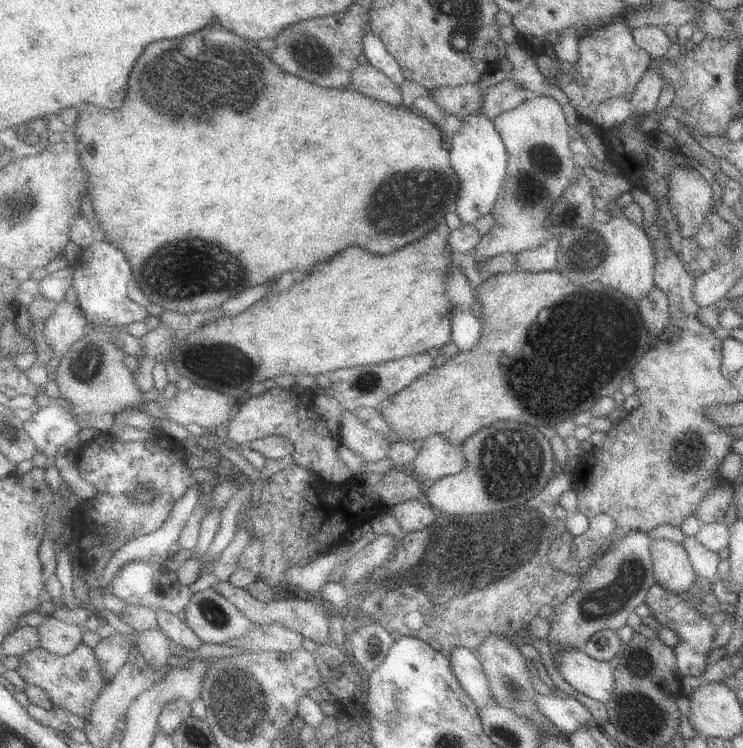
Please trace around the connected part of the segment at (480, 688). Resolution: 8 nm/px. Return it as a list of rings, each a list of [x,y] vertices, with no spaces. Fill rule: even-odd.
[[[458,646],[451,650],[449,657],[455,674],[466,691],[474,698],[478,708],[495,704],[487,673],[475,652],[464,646]]]

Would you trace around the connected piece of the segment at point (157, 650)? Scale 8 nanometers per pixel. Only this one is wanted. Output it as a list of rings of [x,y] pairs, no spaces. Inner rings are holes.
[[[159,626],[139,633],[139,652],[150,665],[160,671],[168,666],[169,656],[172,653],[171,644],[174,643],[174,640],[170,639]]]

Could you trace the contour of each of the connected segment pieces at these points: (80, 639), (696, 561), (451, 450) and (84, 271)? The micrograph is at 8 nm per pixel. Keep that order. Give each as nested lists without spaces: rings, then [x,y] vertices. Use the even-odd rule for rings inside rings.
[[[49,616],[39,626],[41,647],[56,655],[67,656],[84,642],[85,629],[75,623],[68,623]]]
[[[684,535],[681,544],[688,554],[689,562],[695,574],[713,582],[717,578],[716,568],[719,567],[720,563],[717,553],[707,549],[693,535]]]
[[[431,435],[419,442],[421,450],[408,469],[425,484],[465,470],[461,447],[452,445],[444,436]]]
[[[95,238],[81,254],[83,263],[74,274],[73,286],[78,295],[79,306],[84,310],[89,324],[127,327],[131,323],[140,323],[150,315],[145,307],[127,296],[129,280],[134,279],[134,270],[120,248],[105,239]]]

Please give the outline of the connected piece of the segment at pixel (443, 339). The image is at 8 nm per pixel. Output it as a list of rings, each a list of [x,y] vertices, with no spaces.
[[[446,221],[439,223],[431,232],[428,232],[417,242],[408,244],[400,248],[397,252],[388,255],[376,255],[367,252],[363,248],[347,248],[333,260],[317,264],[317,268],[303,278],[303,282],[297,282],[291,290],[285,289],[281,294],[271,294],[261,300],[261,314],[259,314],[259,302],[240,312],[235,316],[224,316],[207,321],[195,332],[190,332],[183,336],[175,345],[175,351],[171,353],[171,362],[178,369],[180,376],[191,378],[195,385],[207,387],[223,394],[229,395],[238,401],[243,401],[248,397],[247,392],[251,390],[252,382],[261,382],[267,378],[275,378],[279,374],[323,374],[323,372],[335,372],[339,368],[353,368],[353,366],[367,366],[367,364],[380,365],[391,361],[410,357],[411,355],[430,354],[433,349],[439,349],[451,341],[452,336],[452,302],[446,293],[446,278],[448,277],[448,268],[452,265],[451,252],[448,249],[448,240],[451,234],[451,228]]]

